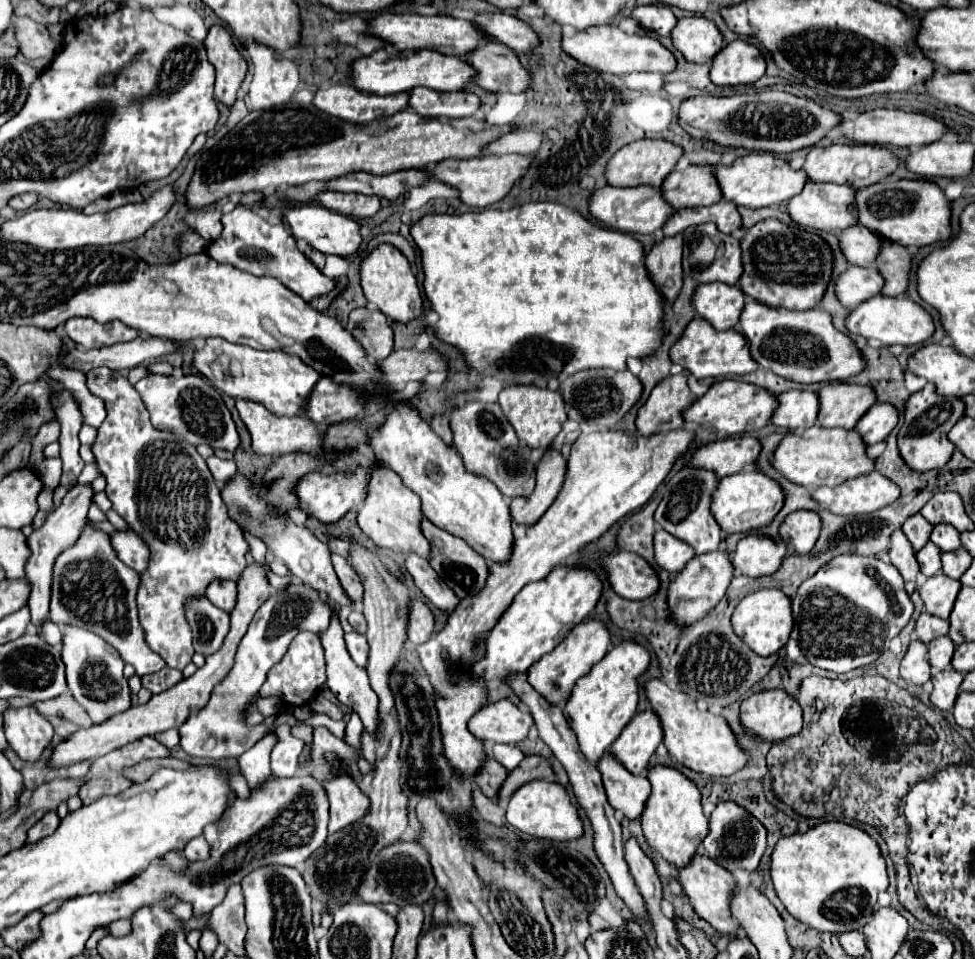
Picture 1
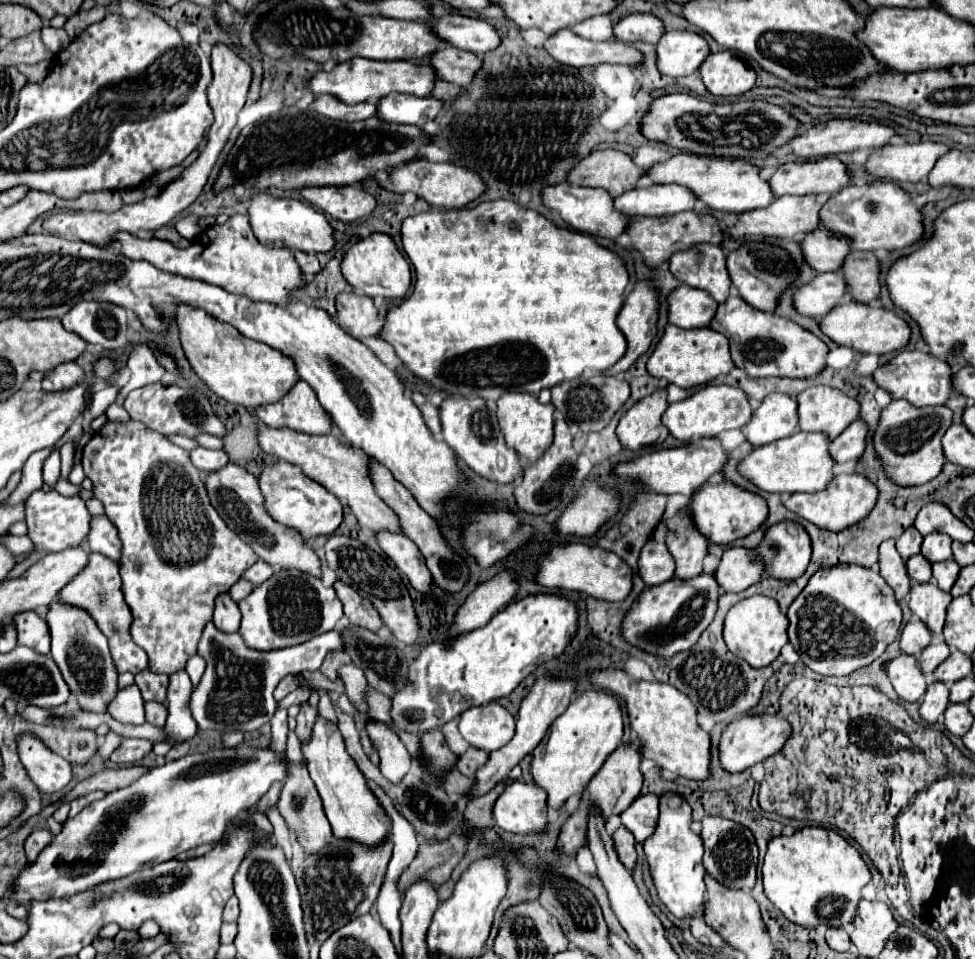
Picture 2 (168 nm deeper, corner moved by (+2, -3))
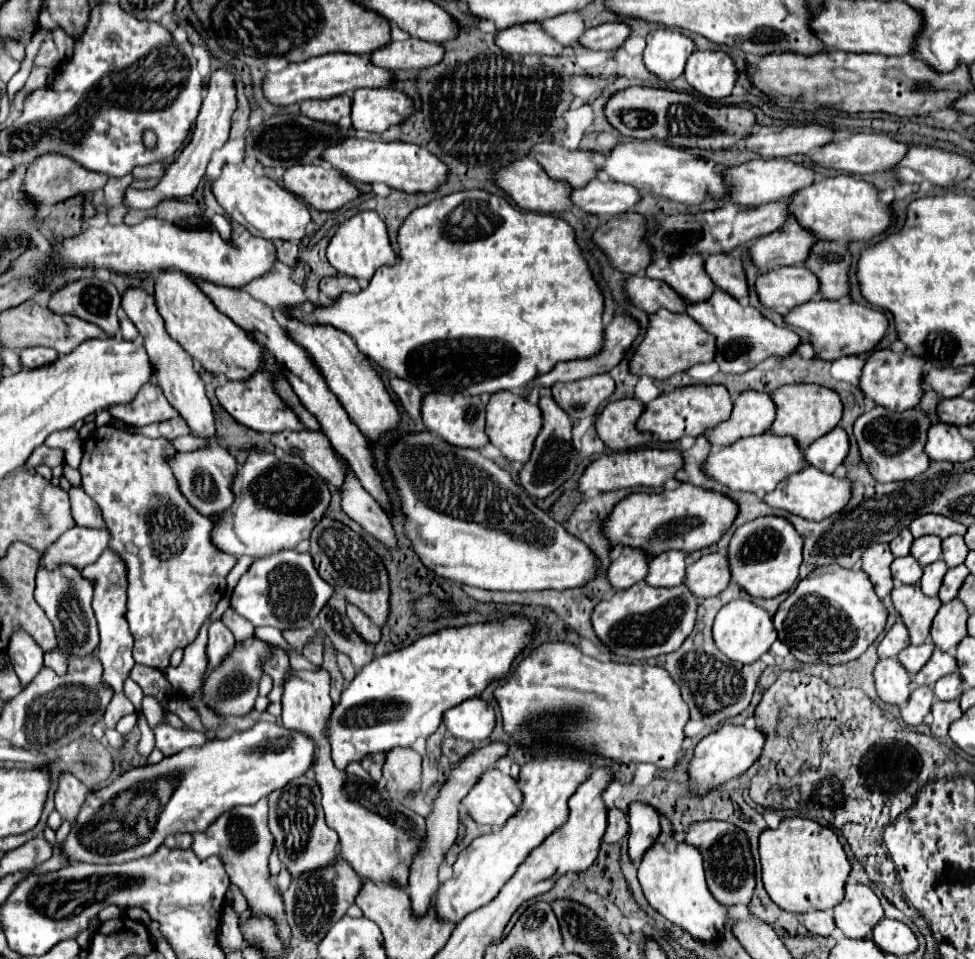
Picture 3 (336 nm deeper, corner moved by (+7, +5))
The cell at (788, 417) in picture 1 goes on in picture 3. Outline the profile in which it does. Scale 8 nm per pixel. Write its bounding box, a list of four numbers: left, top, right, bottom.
[706,392,776,446]

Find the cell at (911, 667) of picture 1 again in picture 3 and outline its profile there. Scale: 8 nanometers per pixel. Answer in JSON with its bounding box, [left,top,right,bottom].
[876,658,912,704]

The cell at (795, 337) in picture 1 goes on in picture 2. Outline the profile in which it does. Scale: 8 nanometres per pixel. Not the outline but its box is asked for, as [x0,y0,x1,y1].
[709,290,829,378]

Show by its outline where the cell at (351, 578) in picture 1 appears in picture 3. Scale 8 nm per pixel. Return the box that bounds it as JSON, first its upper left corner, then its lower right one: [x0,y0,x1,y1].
[346,604,380,644]

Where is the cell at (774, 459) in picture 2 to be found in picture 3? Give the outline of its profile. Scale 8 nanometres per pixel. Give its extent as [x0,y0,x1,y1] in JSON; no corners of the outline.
[704,432,808,496]

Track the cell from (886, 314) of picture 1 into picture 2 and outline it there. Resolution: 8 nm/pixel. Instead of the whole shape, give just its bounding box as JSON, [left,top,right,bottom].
[819,300,911,356]

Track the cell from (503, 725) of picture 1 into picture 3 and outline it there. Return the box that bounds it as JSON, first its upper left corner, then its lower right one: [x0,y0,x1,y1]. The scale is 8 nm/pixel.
[444,698,496,742]

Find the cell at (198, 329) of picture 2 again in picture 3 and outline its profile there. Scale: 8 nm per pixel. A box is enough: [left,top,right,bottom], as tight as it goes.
[156,270,264,380]

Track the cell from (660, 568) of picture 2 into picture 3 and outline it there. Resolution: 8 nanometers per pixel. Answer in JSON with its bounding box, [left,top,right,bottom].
[608,546,650,590]

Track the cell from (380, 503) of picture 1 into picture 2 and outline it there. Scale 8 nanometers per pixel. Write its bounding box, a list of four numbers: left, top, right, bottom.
[259,422,399,532]

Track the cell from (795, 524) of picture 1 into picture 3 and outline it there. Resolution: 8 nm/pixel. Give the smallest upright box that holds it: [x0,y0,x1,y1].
[728,516,802,598]

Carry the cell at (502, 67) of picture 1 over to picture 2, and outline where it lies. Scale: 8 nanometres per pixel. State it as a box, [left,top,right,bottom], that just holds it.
[429,46,481,86]

